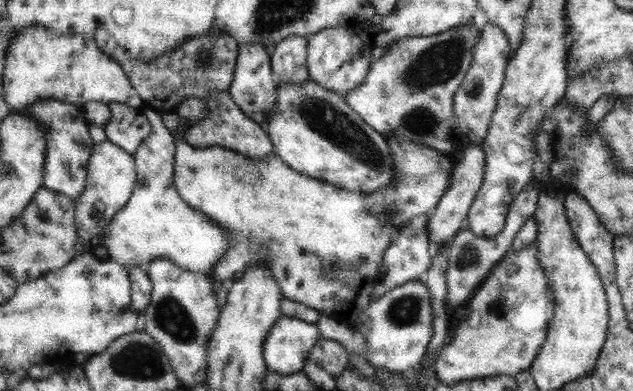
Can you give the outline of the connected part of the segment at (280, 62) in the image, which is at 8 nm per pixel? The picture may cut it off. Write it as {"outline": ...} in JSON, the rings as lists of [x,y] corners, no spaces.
{"outline":[[[290,36],[270,49],[270,65],[278,82],[297,85],[310,78],[306,65],[307,41],[303,36]]]}

